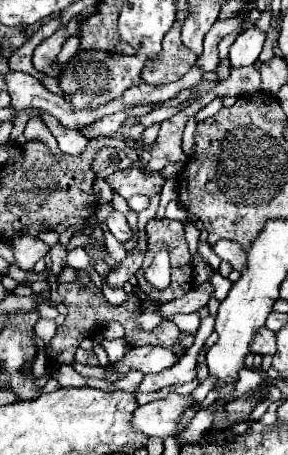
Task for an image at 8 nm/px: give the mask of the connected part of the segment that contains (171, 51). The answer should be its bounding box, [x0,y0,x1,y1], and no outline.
[141,16,197,84]

